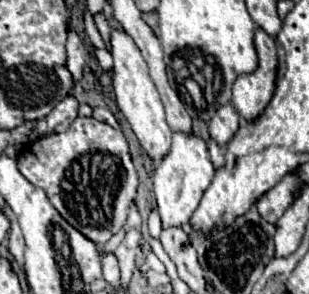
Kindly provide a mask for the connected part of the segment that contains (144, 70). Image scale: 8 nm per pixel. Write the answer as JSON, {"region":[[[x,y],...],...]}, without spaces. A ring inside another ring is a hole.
{"region":[[[114,28],[110,32],[110,54],[114,58],[114,94],[116,94],[118,108],[130,122],[134,134],[138,136],[138,142],[148,152],[148,156],[152,160],[160,160],[170,150],[172,130],[166,124],[164,106],[162,106],[162,100],[158,98],[158,90],[148,74],[148,66],[140,54],[138,46],[134,46],[134,40],[122,28]]]}

